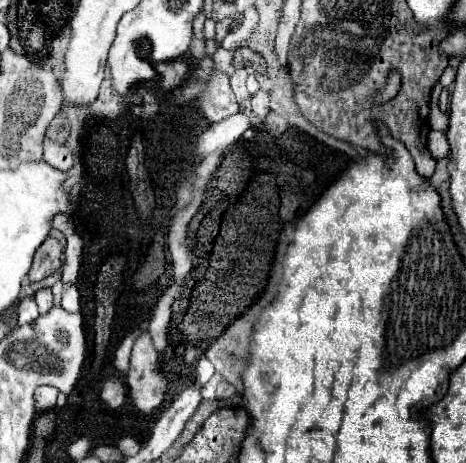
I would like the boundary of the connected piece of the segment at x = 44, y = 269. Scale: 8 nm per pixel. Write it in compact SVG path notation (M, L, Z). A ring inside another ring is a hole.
M52 236L46 238L34 254L34 262L32 262L32 268L28 272L30 282L40 282L46 276L54 274L60 268L60 252L62 250L60 250L58 240L52 238Z

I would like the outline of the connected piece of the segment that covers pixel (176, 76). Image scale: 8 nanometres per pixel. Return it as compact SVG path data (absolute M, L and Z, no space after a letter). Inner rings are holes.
M176 60L176 62L156 64L156 70L160 72L162 90L174 90L186 80L186 76L190 72L190 66L184 60Z

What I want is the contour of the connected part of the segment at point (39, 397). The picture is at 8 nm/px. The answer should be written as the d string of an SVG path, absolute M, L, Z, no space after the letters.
M40 386L36 390L34 398L36 398L36 412L46 412L46 410L52 410L56 406L58 390L52 386Z

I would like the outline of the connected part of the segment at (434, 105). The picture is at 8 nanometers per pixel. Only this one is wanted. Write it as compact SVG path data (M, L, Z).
M438 82L431 93L430 98L430 114L428 116L428 124L431 129L437 131L445 131L449 125L449 117L438 108L438 98L443 86Z

